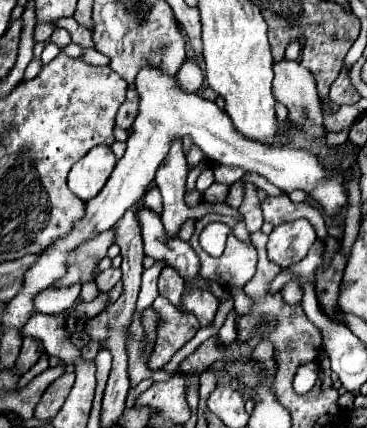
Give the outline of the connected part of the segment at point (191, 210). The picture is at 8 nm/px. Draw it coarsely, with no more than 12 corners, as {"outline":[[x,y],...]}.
{"outline":[[173,140],[155,174],[163,196],[163,226],[177,236],[187,220],[215,212],[235,216],[227,204],[185,204],[189,174],[181,140]]}

